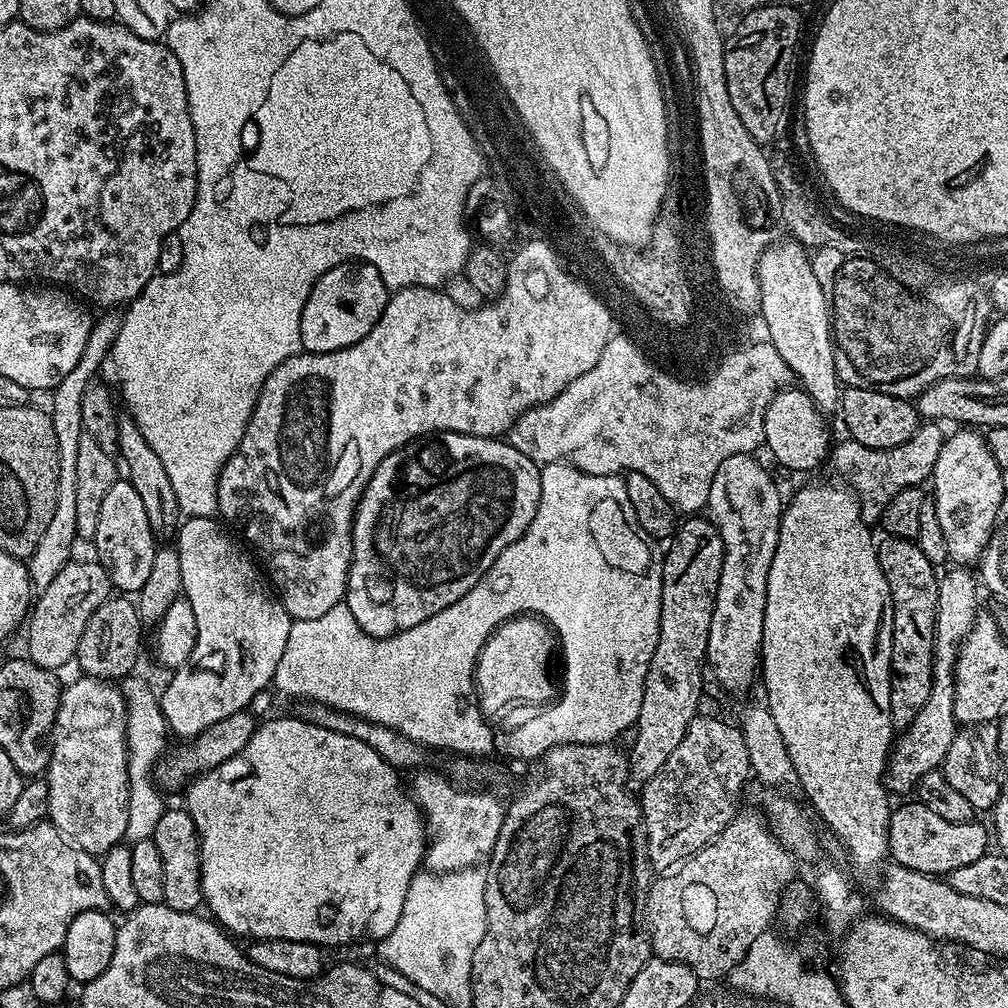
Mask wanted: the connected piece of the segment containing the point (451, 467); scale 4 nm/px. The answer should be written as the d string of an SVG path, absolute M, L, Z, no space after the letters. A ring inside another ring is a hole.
M437 432L418 440L412 440L406 446L394 450L374 470L370 482L365 486L360 500L356 504L356 517L352 519L352 557L350 558L350 570L348 571L348 590L346 603L350 614L362 626L367 636L373 636L381 640L387 636L396 636L399 632L410 630L426 618L434 618L438 610L446 610L458 598L462 598L475 586L478 578L490 570L492 563L517 540L530 526L534 514L538 510L540 501L540 468L526 454L518 454L514 446L508 444L507 439L493 438L490 436L467 436L457 432Z

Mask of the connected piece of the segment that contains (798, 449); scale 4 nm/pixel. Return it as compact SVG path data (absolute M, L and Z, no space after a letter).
M799 386L780 389L776 397L766 406L764 415L763 447L784 468L792 472L808 472L820 463L825 463L830 452L828 444L828 424L825 413L817 408L816 403Z

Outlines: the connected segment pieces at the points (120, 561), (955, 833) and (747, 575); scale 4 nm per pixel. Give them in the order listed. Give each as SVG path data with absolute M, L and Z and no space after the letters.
M118 478L106 494L98 509L98 530L94 541L95 559L104 567L113 589L120 594L139 594L150 569L154 566L154 554L158 538L150 530L146 510L142 507L142 494L130 486L127 478Z
M922 802L911 803L902 805L897 812L895 809L888 817L888 850L891 859L903 868L944 878L949 872L958 870L958 866L970 866L970 862L978 862L978 858L989 851L989 829L984 829L979 822L946 822L946 818L934 814L934 810L930 810Z
M743 452L726 458L710 482L710 494L706 505L707 519L722 534L724 561L722 578L718 578L718 594L714 598L714 618L710 618L710 638L706 653L706 664L716 675L716 680L728 692L744 692L752 683L757 683L761 671L762 626L766 614L766 582L770 574L770 562L774 562L774 550L778 546L782 500L772 476L756 461L755 455Z

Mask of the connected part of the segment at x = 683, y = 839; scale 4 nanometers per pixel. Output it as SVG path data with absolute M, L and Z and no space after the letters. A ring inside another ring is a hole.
M697 714L686 730L686 738L674 746L674 754L666 758L666 766L654 774L639 793L640 811L642 813L642 833L648 839L648 852L652 855L652 864L660 870L672 870L716 838L716 835L737 815L736 799L750 779L750 769L746 742L735 723L727 724L716 716Z

